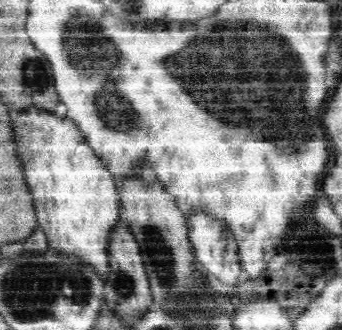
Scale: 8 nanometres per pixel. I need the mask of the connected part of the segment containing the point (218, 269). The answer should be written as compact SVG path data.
M207 215L187 218L188 237L205 272L227 286L237 286L241 266L235 256L236 242L223 223Z

